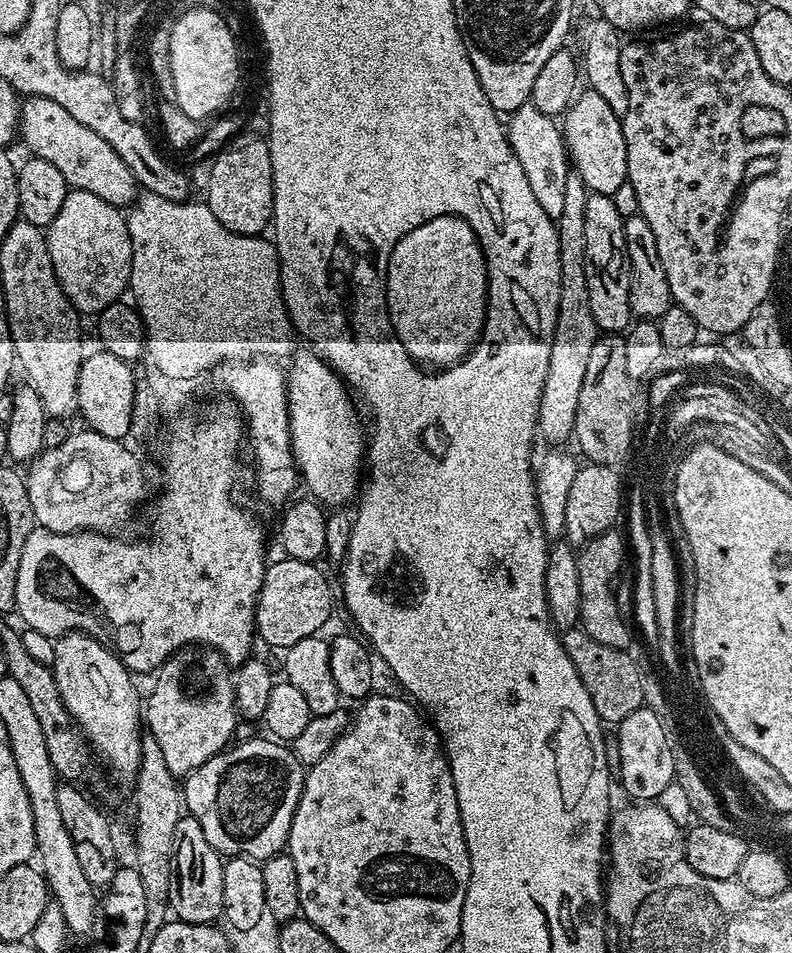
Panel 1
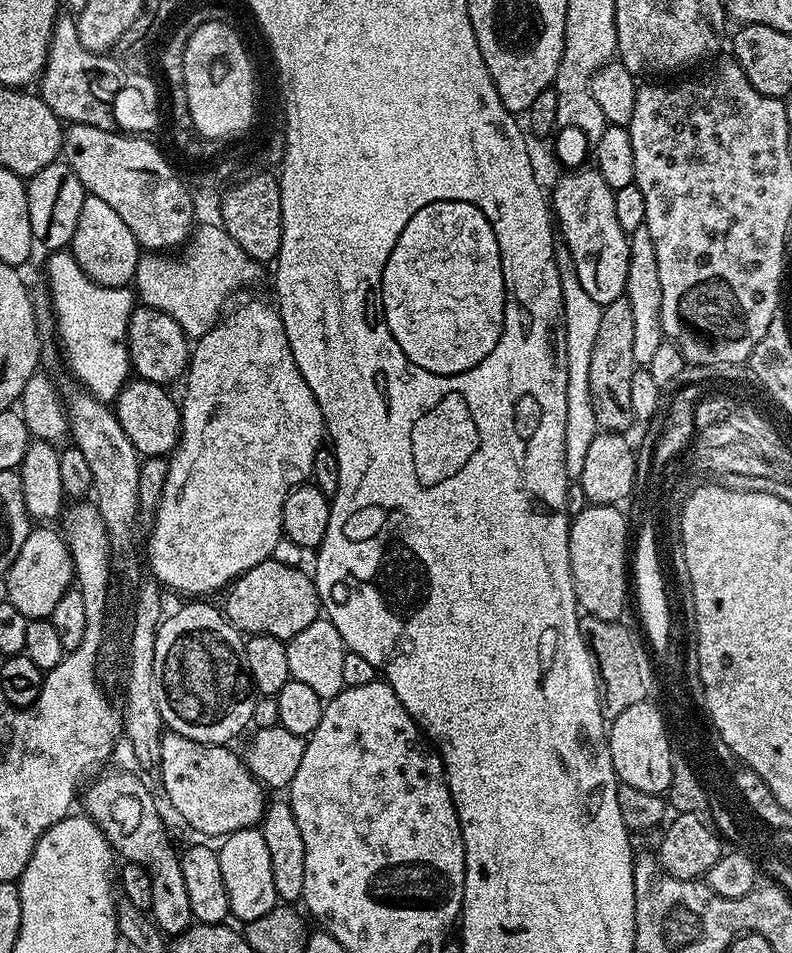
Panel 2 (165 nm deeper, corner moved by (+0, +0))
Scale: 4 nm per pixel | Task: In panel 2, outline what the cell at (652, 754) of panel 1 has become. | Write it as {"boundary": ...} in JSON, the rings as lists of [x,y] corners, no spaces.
{"boundary":[[[643,700],[630,706],[630,710],[622,710],[622,714],[611,721],[606,732],[617,781],[634,786],[637,790],[667,793],[672,777],[673,758],[668,732],[665,715],[655,703]]]}

